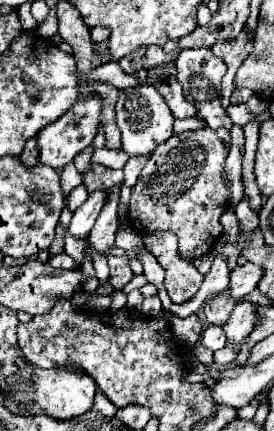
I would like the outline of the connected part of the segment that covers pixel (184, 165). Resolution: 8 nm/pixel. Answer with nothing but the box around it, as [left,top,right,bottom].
[129,128,231,260]

